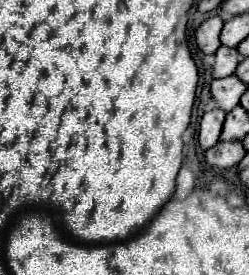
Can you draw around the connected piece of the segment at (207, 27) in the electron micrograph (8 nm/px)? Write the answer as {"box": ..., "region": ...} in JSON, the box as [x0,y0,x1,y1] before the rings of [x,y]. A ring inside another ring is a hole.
{"box":[196,16,224,54],"region":[[[212,16],[206,22],[202,22],[196,30],[196,44],[204,54],[214,54],[214,50],[220,48],[218,32],[222,30],[224,20],[220,16]]]}

